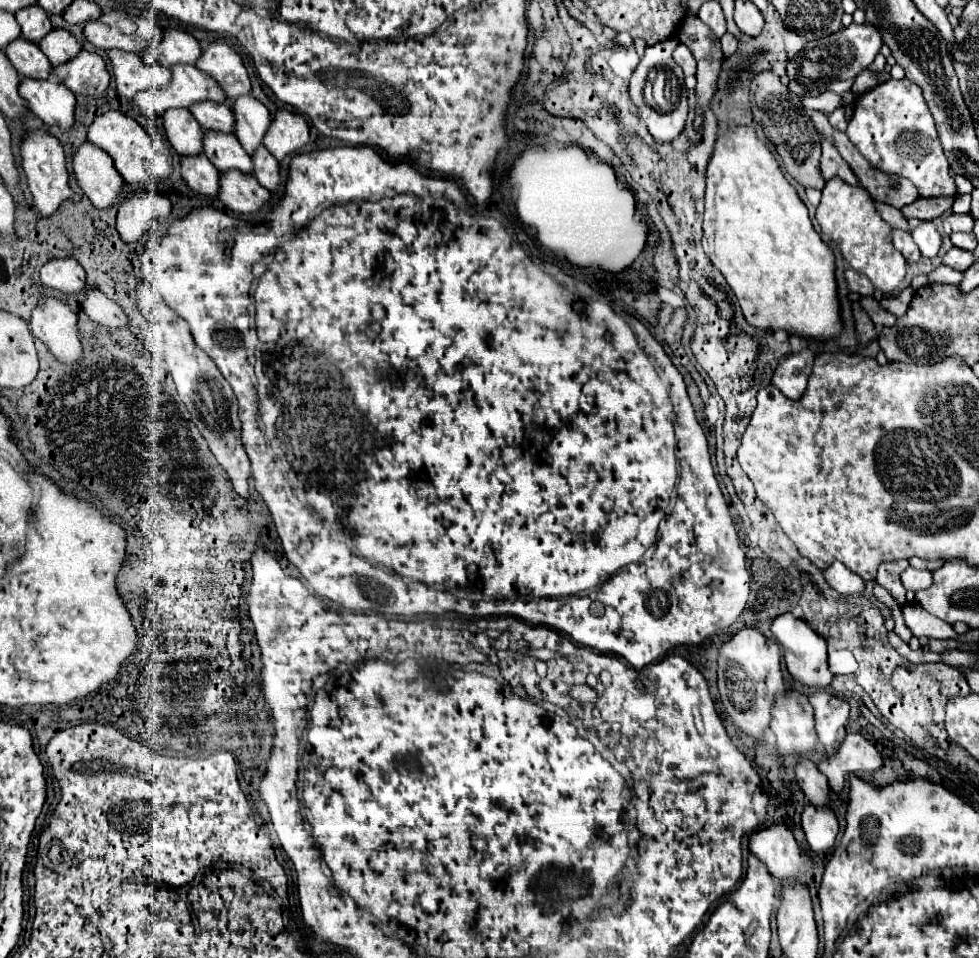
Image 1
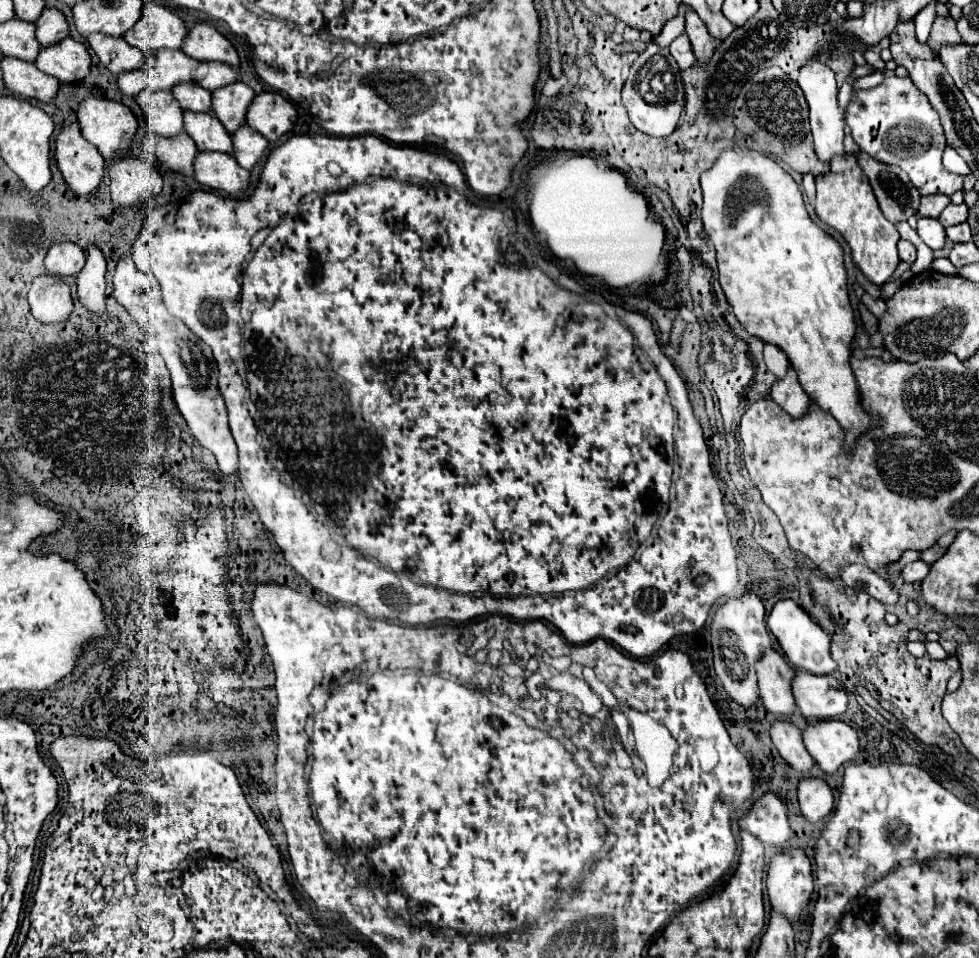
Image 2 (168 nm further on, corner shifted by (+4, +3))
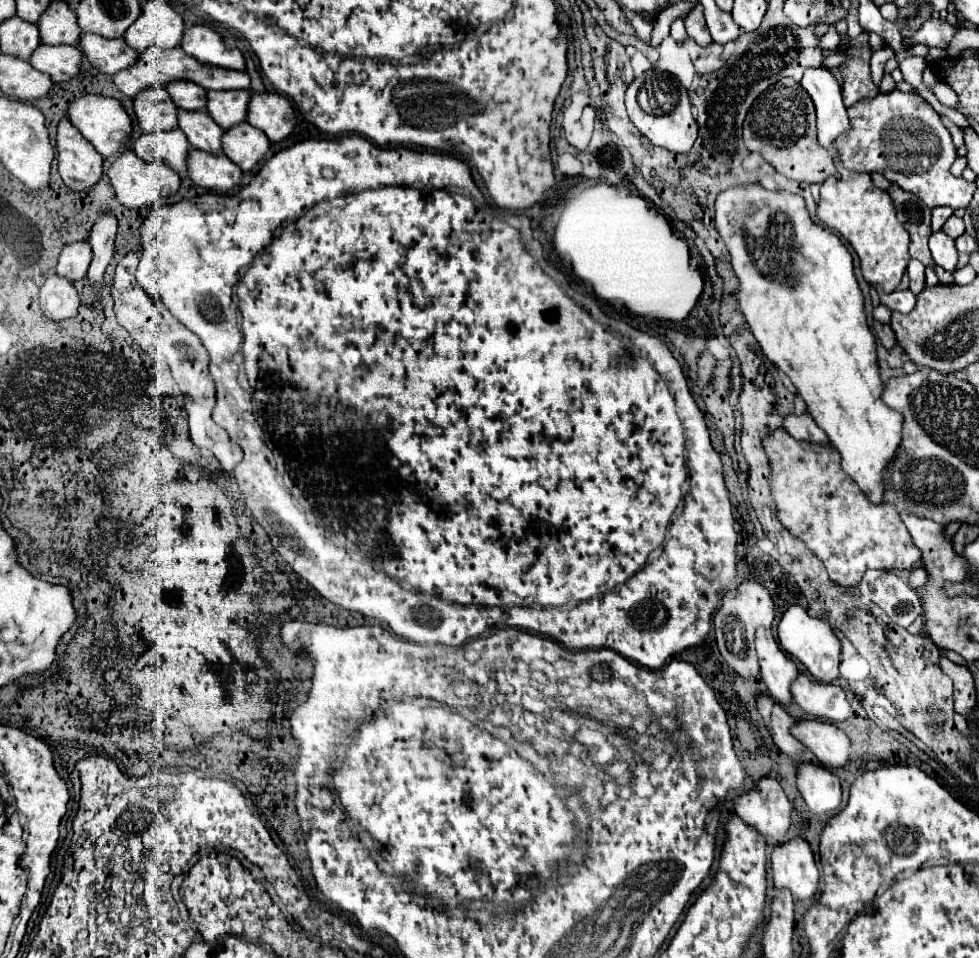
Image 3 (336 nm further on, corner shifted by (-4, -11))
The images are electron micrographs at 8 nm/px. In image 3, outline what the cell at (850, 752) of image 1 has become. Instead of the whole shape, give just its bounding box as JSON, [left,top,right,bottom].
[791,720,851,770]

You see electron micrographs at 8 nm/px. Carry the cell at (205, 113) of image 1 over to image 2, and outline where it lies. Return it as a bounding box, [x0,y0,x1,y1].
[171,82,211,112]

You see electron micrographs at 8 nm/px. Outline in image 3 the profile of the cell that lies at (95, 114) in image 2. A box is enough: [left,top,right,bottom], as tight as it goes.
[69,94,133,158]

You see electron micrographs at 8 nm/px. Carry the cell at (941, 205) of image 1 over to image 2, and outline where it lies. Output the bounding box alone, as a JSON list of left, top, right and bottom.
[919,194,951,218]

